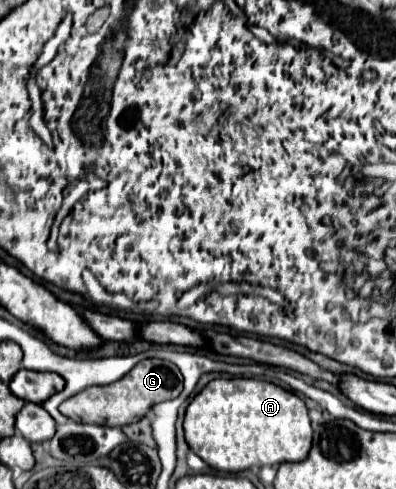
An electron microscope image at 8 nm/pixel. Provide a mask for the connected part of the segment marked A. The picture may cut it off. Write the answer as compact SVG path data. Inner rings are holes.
M212 380L186 408L186 442L210 468L242 472L252 466L302 462L312 446L312 426L306 404L294 394L266 380Z

